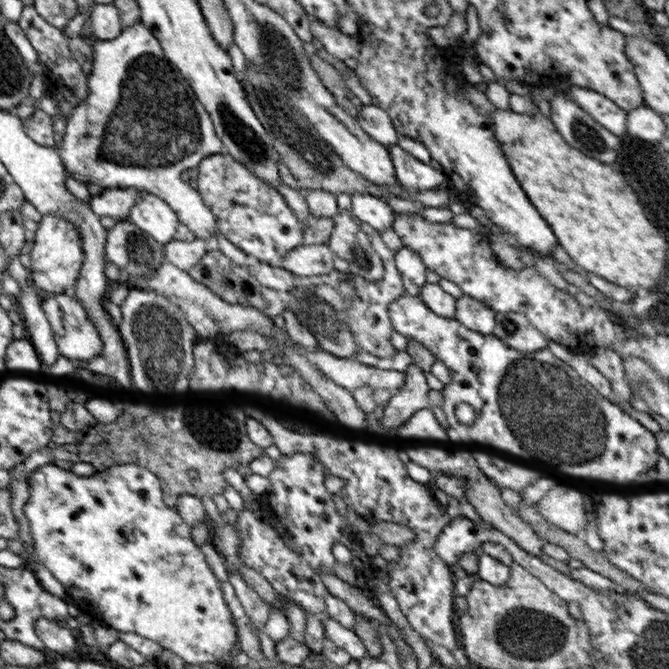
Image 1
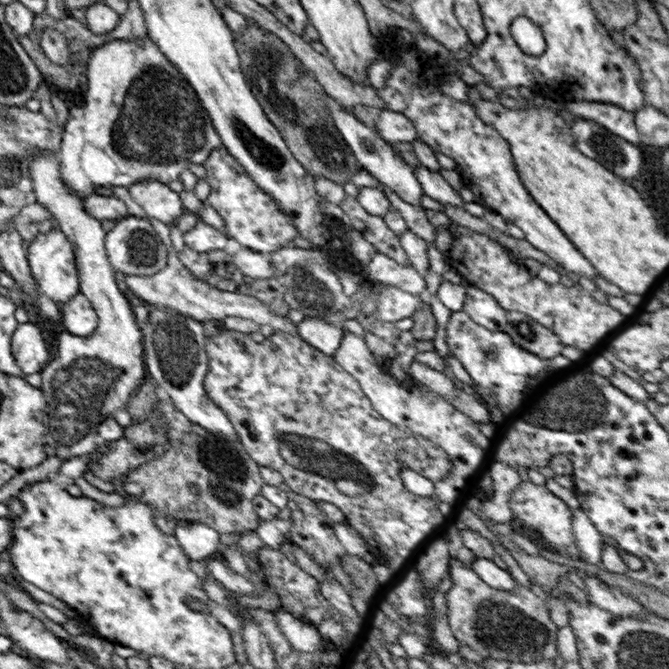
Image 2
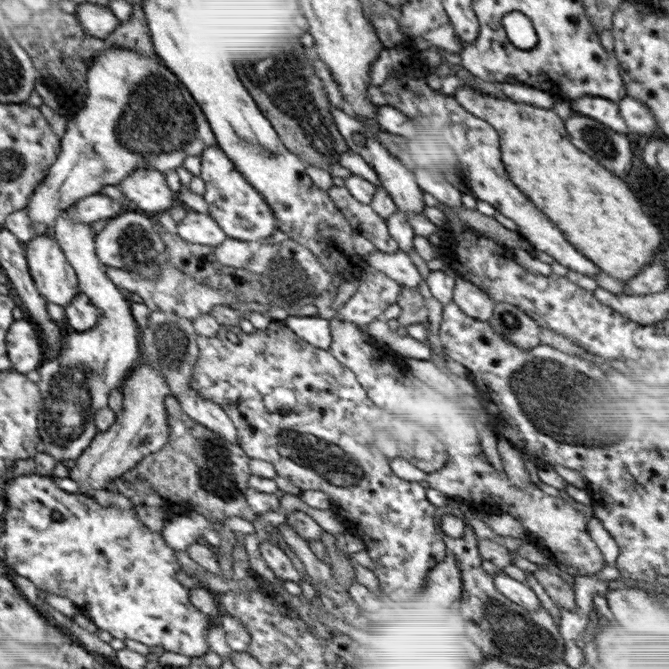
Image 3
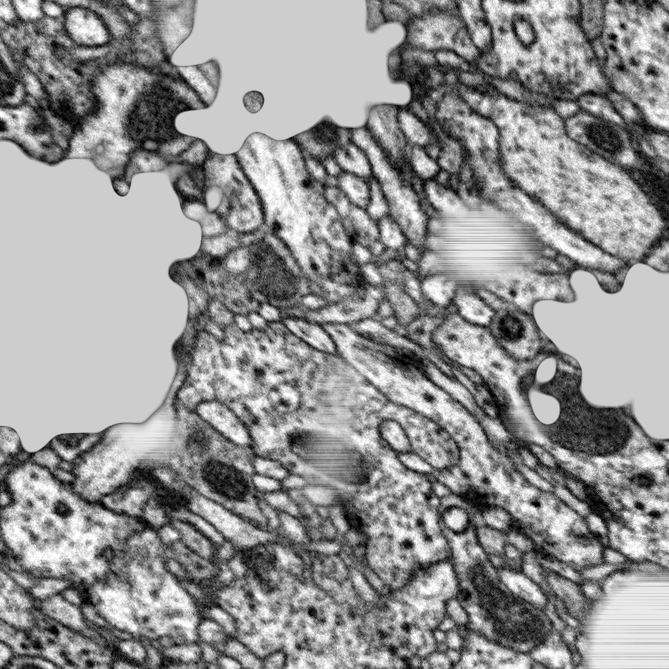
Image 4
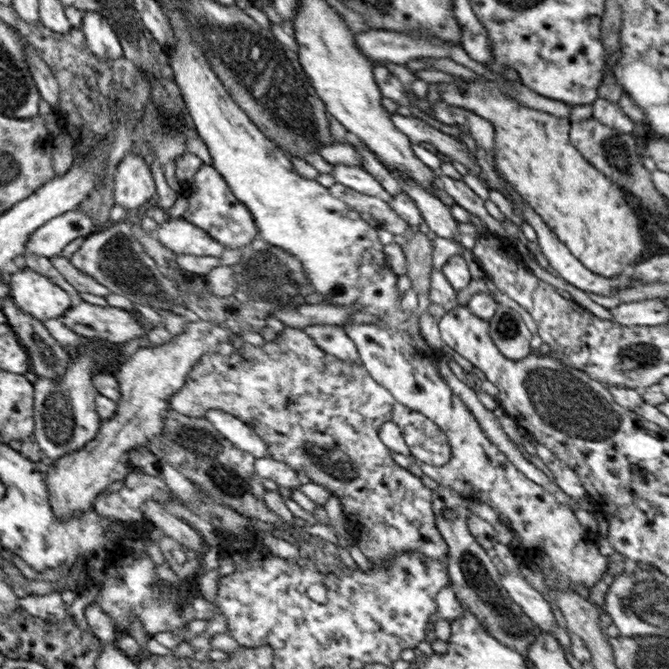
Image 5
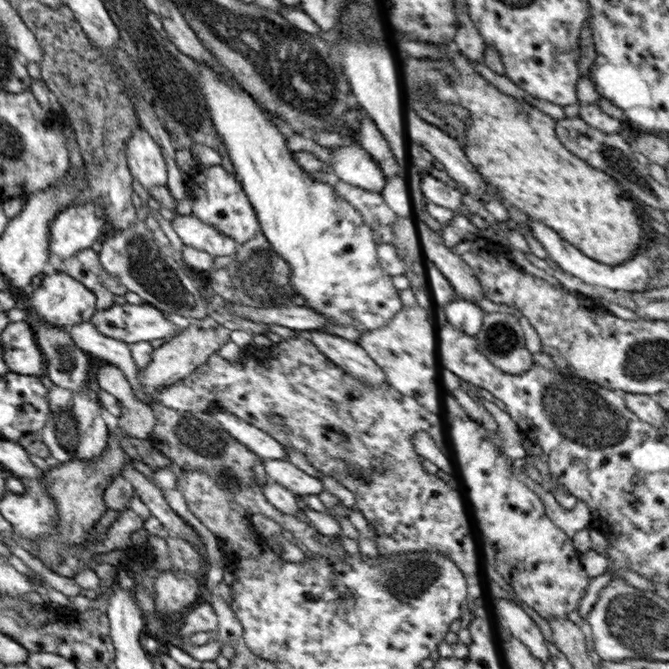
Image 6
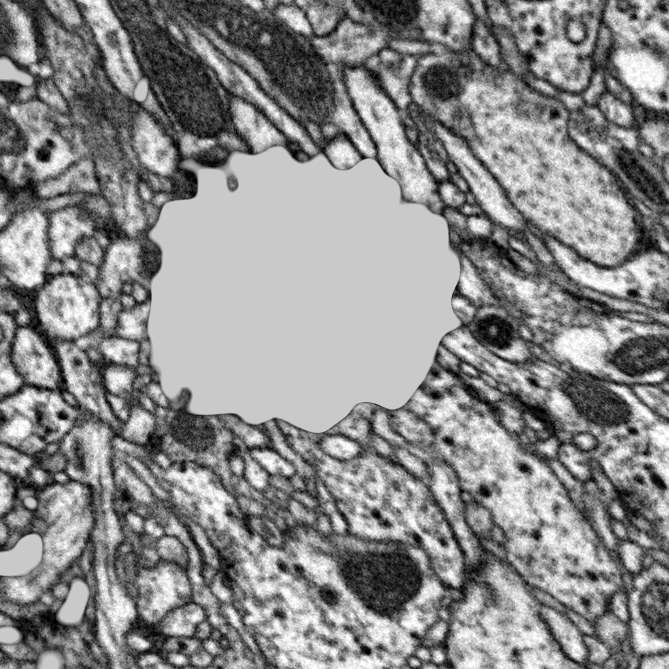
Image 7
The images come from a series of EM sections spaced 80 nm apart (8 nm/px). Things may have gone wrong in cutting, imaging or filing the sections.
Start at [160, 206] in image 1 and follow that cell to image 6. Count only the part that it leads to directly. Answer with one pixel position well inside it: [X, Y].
[145, 159]

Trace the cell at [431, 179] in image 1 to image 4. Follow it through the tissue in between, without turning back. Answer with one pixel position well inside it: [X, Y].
[446, 202]

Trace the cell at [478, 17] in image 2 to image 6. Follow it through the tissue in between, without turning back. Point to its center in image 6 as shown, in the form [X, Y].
[469, 42]

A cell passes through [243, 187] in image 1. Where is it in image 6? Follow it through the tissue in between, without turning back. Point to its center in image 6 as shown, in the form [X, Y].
[218, 198]

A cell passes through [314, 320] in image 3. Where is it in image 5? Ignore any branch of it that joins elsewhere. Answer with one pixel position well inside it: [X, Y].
[333, 339]

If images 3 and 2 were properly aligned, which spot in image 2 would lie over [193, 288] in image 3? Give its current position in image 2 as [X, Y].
[200, 294]

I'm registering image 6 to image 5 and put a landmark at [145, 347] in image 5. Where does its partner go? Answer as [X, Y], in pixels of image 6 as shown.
[155, 345]

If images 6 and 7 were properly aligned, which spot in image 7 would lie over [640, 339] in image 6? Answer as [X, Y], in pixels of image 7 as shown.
[637, 335]

